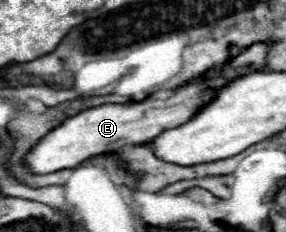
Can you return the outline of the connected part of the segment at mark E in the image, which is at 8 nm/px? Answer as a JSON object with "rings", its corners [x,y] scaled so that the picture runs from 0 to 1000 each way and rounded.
{"rings":[[[885,190],[843,224],[829,224],[808,267],[787,284],[780,319],[738,319],[682,362],[647,362],[640,379],[612,388],[584,431],[500,431],[500,440],[451,440],[451,448],[360,448],[339,466],[290,474],[220,534],[185,552],[157,578],[80,681],[87,724],[108,750],[178,750],[220,724],[262,724],[283,698],[346,672],[346,664],[409,664],[444,621],[514,621],[535,586],[556,586],[577,552],[612,552],[619,534],[647,534],[661,500],[675,500],[675,466],[703,448],[703,414],[717,414],[717,379],[731,362],[787,362],[815,328],[850,328],[857,310],[899,302],[927,276],[927,190]]]}

